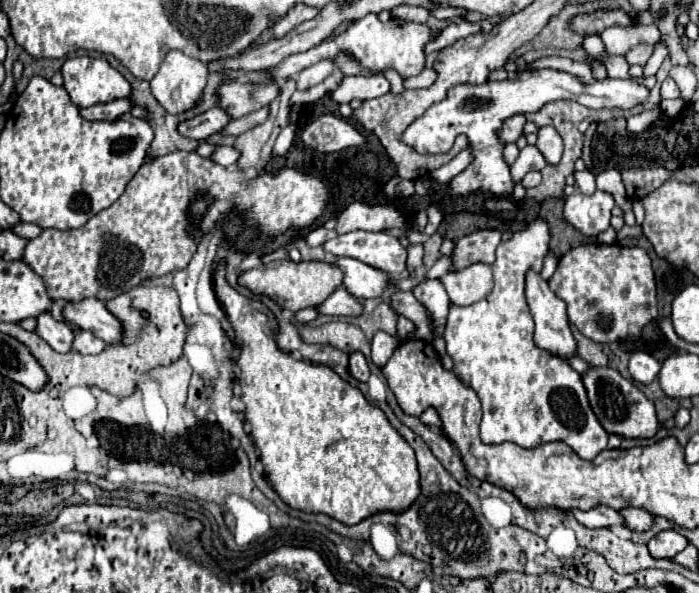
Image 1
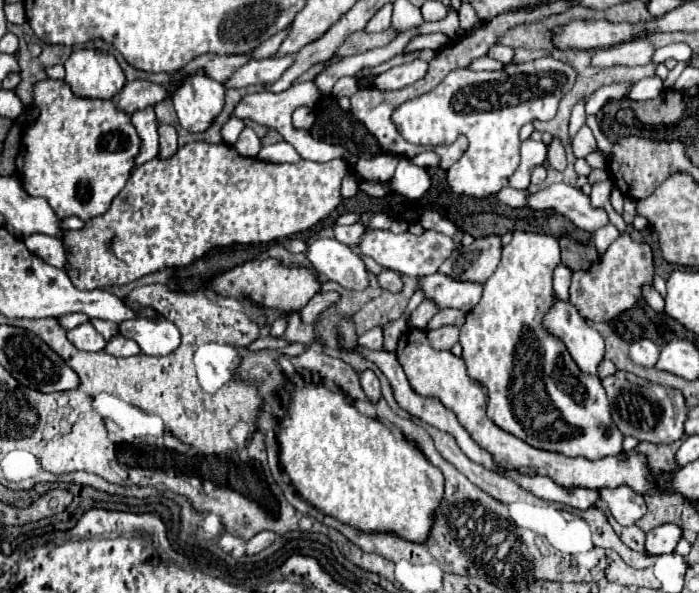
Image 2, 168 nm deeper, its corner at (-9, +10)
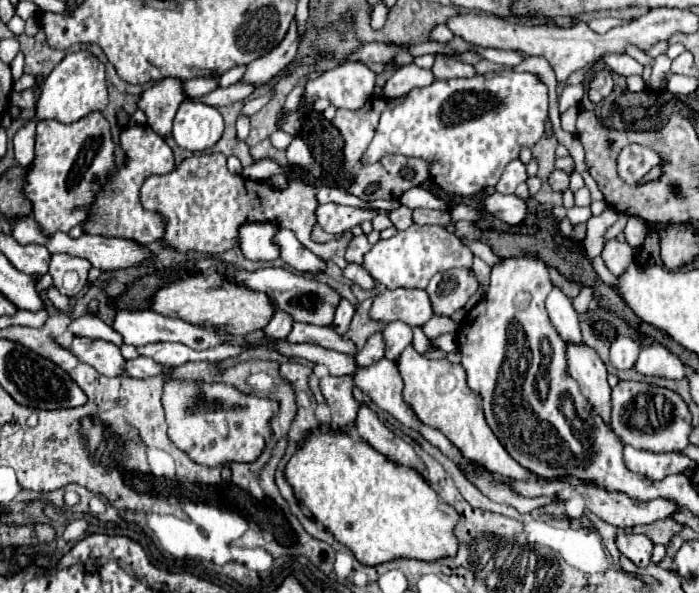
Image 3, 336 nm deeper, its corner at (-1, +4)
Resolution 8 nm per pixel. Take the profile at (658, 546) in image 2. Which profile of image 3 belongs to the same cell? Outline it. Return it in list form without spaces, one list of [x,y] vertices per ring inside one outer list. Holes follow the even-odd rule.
[[[620,532],[616,536],[616,546],[636,566],[644,568],[644,566],[650,564],[650,554],[652,554],[654,544],[646,536],[642,536],[642,534],[622,534]]]

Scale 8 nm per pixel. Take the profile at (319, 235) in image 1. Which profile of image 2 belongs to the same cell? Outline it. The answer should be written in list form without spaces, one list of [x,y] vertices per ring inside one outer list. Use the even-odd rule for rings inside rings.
[[[350,224],[350,226],[334,226],[334,236],[336,236],[336,240],[340,240],[340,242],[344,242],[344,244],[348,244],[348,246],[358,246],[358,242],[360,242],[360,236],[364,234],[364,226],[362,224]]]

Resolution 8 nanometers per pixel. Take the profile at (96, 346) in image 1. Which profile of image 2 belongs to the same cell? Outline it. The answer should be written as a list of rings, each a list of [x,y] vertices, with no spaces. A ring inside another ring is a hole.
[[[114,336],[114,338],[106,340],[104,352],[112,354],[112,356],[132,356],[132,354],[140,354],[142,350],[138,348],[138,344],[134,340],[128,340],[124,336]]]

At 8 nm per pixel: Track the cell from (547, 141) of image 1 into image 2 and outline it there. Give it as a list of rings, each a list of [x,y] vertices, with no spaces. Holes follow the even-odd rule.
[[[552,138],[552,142],[548,144],[548,162],[554,170],[566,168],[566,152],[564,152],[564,144],[560,138]]]

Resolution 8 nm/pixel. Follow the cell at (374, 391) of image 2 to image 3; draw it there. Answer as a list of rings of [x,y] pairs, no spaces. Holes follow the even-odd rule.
[[[362,404],[360,412],[358,412],[358,418],[356,418],[356,432],[364,442],[368,442],[374,450],[384,454],[390,462],[412,468],[420,474],[424,472],[424,464],[416,456],[416,452],[412,450],[412,446],[406,444],[402,438],[398,438],[394,432],[390,432],[378,420],[378,416],[364,404]]]

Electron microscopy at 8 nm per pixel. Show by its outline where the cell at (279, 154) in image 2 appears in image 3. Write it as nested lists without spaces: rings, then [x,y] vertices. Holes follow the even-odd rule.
[[[270,158],[254,162],[252,166],[244,168],[244,172],[242,172],[242,176],[250,178],[250,180],[262,180],[262,178],[268,178],[268,176],[274,176],[274,174],[280,174],[280,166]]]

